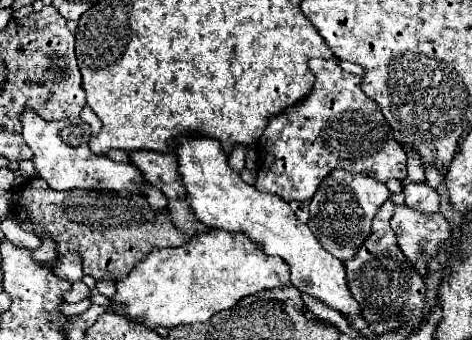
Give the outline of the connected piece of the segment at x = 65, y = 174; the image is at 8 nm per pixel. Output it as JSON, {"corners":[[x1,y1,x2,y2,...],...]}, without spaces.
{"corners":[[24,111,20,115,22,121,22,135,24,141,30,145,34,157,34,169,38,175,56,191,68,191,68,189,108,189,108,191,124,191,132,195,132,191,138,191,138,195,144,195,144,187,148,181,138,171,138,167,130,163,116,163,104,155,92,155,88,147,88,139,92,137,90,125,80,119,62,119,62,121,44,121,34,111]]}

